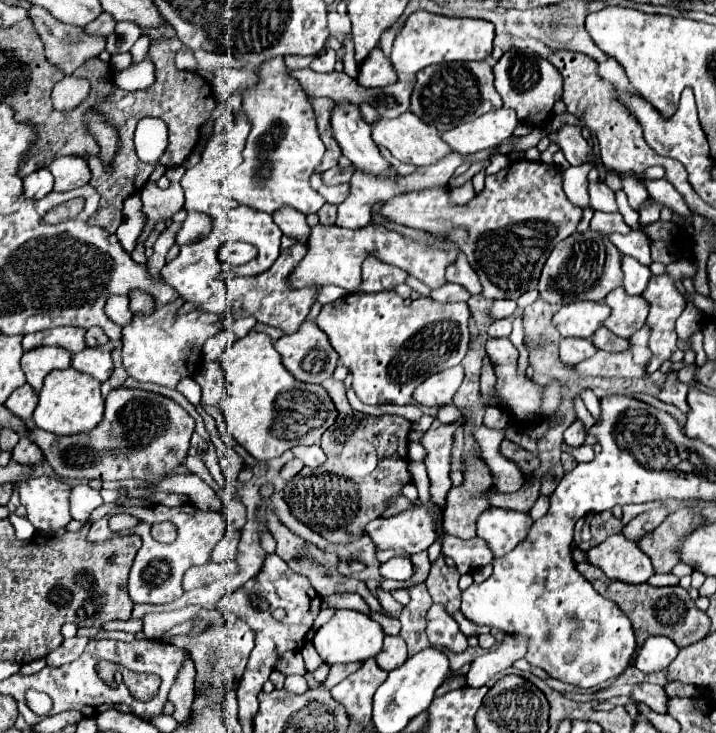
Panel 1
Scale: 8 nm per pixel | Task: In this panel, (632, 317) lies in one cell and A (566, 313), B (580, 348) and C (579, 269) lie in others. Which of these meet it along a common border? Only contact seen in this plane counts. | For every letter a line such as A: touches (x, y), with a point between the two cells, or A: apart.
A: touches (609, 314)
B: apart
C: touches (611, 291)

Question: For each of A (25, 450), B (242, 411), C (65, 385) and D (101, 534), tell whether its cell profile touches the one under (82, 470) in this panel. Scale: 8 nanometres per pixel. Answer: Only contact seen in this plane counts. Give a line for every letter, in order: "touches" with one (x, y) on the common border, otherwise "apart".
A: touches (37, 445)
B: apart
C: touches (73, 434)
D: apart

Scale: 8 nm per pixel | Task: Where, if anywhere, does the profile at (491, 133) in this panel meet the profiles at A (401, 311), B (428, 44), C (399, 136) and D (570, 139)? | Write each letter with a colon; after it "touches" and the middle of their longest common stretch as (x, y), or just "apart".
A: apart
B: apart
C: touches (445, 142)
D: apart

